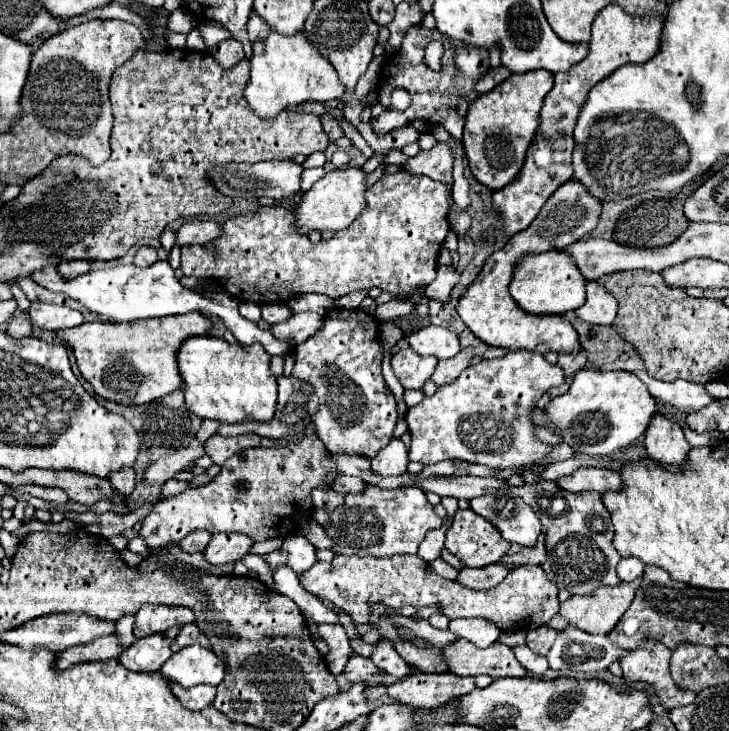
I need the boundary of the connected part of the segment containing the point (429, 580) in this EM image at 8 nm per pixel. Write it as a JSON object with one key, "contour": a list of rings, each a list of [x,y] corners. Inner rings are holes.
{"contour":[[[336,555],[332,563],[318,561],[310,571],[302,577],[302,587],[316,597],[332,601],[336,607],[342,607],[358,625],[366,625],[370,621],[372,603],[384,603],[386,607],[428,607],[440,605],[444,607],[444,615],[448,619],[458,617],[482,617],[492,621],[500,631],[520,631],[528,629],[540,613],[540,623],[544,625],[558,613],[558,587],[546,577],[542,567],[522,565],[512,569],[506,579],[488,591],[474,591],[458,581],[442,579],[432,567],[426,569],[418,555],[394,555],[394,557],[346,557]]]}

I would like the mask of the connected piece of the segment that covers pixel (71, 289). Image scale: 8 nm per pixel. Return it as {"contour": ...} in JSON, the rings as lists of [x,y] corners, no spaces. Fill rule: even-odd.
{"contour":[[[158,261],[148,269],[140,269],[136,265],[116,265],[116,267],[108,267],[104,271],[88,271],[72,281],[64,281],[60,277],[60,273],[56,271],[56,267],[42,267],[40,271],[34,271],[30,277],[38,285],[42,285],[50,291],[66,293],[68,297],[80,301],[88,309],[92,309],[100,315],[106,315],[114,323],[200,311],[204,315],[220,317],[224,321],[224,325],[234,333],[236,341],[244,347],[260,343],[270,355],[284,355],[288,351],[288,343],[278,341],[270,331],[262,331],[256,323],[244,319],[238,313],[238,301],[230,293],[226,293],[226,291],[208,293],[208,291],[196,291],[196,289],[182,287],[182,283],[176,279],[174,269],[170,267],[168,261]]]}

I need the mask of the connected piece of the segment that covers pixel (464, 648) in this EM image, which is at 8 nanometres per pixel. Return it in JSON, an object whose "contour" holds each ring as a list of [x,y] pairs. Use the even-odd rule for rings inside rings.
{"contour":[[[458,639],[448,649],[442,649],[442,653],[452,673],[462,677],[490,675],[494,679],[500,679],[528,675],[528,671],[516,661],[512,649],[500,641],[494,641],[490,647],[480,649],[466,639]]]}

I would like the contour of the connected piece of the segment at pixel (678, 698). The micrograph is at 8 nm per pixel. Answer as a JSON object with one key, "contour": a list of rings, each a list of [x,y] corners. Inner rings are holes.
{"contour":[[[644,639],[640,649],[628,651],[628,655],[620,661],[624,679],[652,685],[662,707],[668,711],[674,707],[690,705],[696,697],[694,691],[684,691],[672,681],[668,671],[670,657],[672,651],[668,651],[668,647],[656,643],[654,639]]]}

